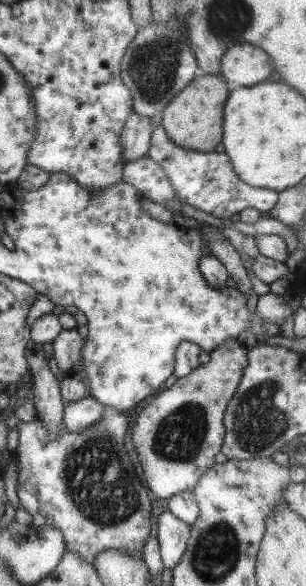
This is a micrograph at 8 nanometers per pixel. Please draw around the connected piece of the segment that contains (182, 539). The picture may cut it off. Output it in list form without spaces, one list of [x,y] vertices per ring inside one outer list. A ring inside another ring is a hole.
[[[166,509],[164,511],[165,513],[157,517],[156,537],[162,566],[172,569],[185,551],[190,536],[190,526],[179,521]]]

